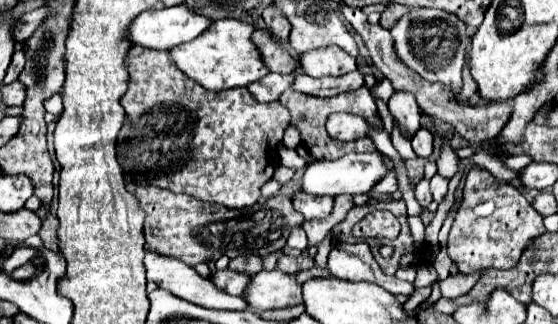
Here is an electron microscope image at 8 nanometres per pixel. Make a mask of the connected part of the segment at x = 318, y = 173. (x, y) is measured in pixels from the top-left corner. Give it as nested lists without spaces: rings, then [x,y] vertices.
[[[379,150],[363,152],[363,154],[349,152],[337,160],[317,160],[309,164],[303,174],[303,190],[309,194],[327,194],[327,196],[369,194],[369,190],[389,174],[383,160],[385,160],[385,154],[381,154]]]

